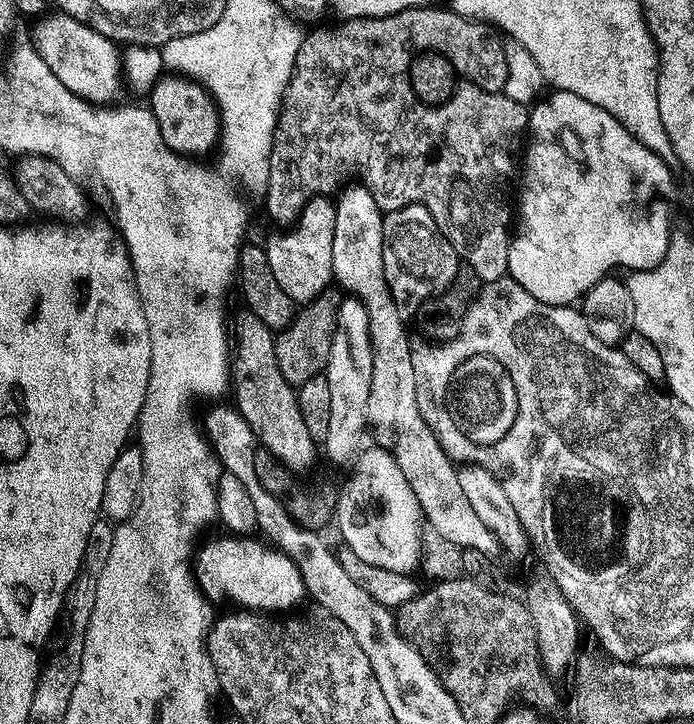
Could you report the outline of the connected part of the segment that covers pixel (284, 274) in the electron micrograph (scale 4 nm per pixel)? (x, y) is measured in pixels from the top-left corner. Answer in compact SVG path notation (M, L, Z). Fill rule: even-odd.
M317 194L301 208L295 221L296 228L289 232L280 232L272 236L268 244L263 245L266 258L270 262L270 270L274 270L274 279L278 286L290 294L293 302L313 300L319 292L333 283L332 255L334 254L334 214L335 203L327 200L327 195Z

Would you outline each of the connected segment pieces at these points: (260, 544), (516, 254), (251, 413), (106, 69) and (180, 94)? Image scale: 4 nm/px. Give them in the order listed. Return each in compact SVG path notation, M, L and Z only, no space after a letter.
M224 534L217 540L212 540L200 552L200 561L194 564L194 580L205 601L229 600L232 606L240 610L251 610L257 614L284 614L287 608L292 608L300 599L305 599L302 574L298 574L298 566L286 553L279 548L260 540L248 540L247 535Z
M553 91L551 95L537 99L530 108L526 131L528 149L524 152L524 169L521 167L518 172L520 212L518 208L518 223L515 225L514 235L508 241L508 276L518 286L522 286L522 290L526 290L526 294L538 298L538 302L572 306L583 297L585 292L592 289L592 285L600 281L603 276L616 270L612 268L624 267L624 270L639 270L641 268L653 268L660 264L660 259L664 257L668 249L670 235L668 216L660 209L660 196L667 194L668 187L672 184L674 172L673 169L668 168L658 153L651 152L642 142L638 142L638 139L632 137L614 117L606 114L606 110L602 110L602 106L594 106L594 102L586 102L586 98L578 98L578 94L570 94L569 92Z
M241 310L236 316L236 329L230 332L230 392L236 395L234 407L255 434L259 447L279 457L288 468L300 472L304 466L310 465L318 452L318 441L310 438L306 430L306 421L302 418L302 410L298 410L296 388L286 378L282 378L282 370L278 370L278 358L274 354L276 338L273 329L262 322L252 312Z
M61 12L51 13L37 24L39 26L35 34L32 34L32 41L54 76L89 104L109 105L120 90L120 80L122 84L122 54L116 42Z
M164 74L151 85L152 104L150 111L158 122L164 145L171 152L184 158L198 158L203 152L217 147L222 127L220 110L212 95L204 85L199 84L191 76L183 74Z

